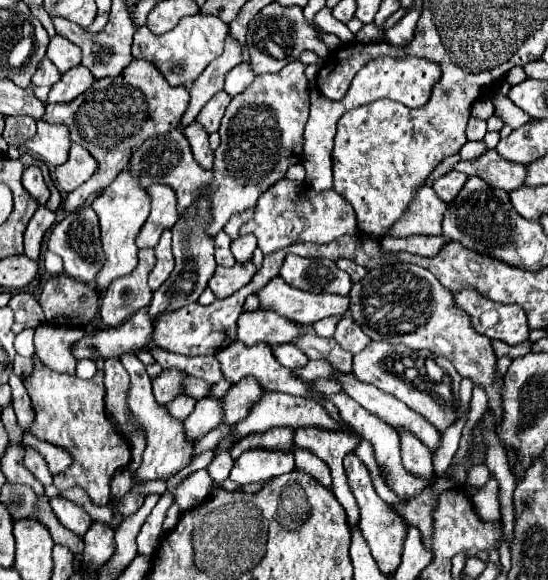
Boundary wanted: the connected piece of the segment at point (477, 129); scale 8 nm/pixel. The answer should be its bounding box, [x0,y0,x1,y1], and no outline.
[466,117,487,141]

